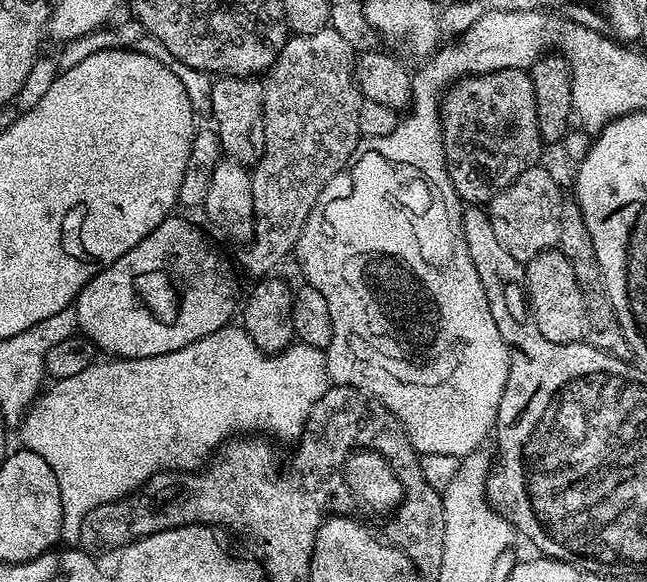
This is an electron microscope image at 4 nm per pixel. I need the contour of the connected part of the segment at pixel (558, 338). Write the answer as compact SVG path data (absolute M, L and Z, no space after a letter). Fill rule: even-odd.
M560 250L543 252L524 264L524 291L528 294L528 306L538 330L542 330L550 342L578 344L584 340L586 310L589 305L584 301L584 292L580 289L575 266Z

